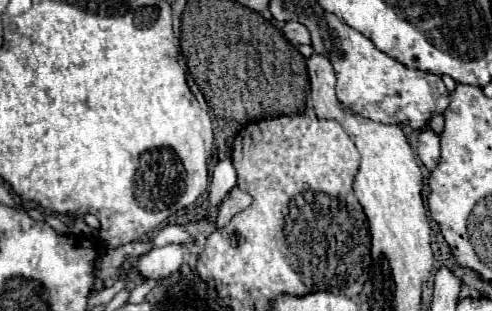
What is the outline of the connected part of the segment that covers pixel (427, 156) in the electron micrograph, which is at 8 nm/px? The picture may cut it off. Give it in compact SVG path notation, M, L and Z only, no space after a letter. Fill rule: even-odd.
M431 128L421 130L417 150L419 150L419 158L421 158L421 162L423 162L425 168L431 172L431 170L437 166L439 156L441 156L441 152L439 152L439 136L437 136Z

